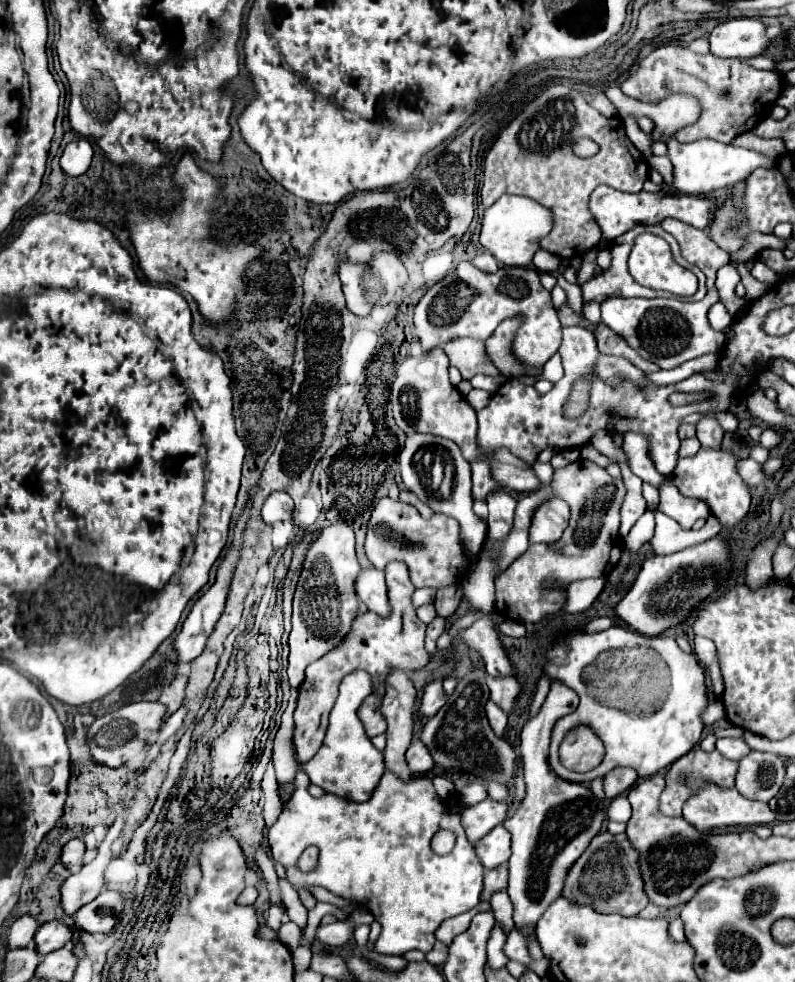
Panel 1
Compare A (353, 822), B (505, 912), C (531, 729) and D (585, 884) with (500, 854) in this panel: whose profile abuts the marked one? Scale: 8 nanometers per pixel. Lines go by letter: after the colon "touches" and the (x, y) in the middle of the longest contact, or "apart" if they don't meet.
A: touches (477, 857)
B: apart
C: touches (510, 840)
D: apart

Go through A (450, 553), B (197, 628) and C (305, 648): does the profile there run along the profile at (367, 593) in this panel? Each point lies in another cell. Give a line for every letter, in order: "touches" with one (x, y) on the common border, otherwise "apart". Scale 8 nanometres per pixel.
A: touches (377, 568)
B: apart
C: touches (353, 586)

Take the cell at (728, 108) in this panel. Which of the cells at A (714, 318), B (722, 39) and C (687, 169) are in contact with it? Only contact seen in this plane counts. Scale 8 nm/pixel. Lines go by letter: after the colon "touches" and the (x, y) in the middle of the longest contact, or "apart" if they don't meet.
A: apart
B: touches (726, 57)
C: touches (701, 139)

